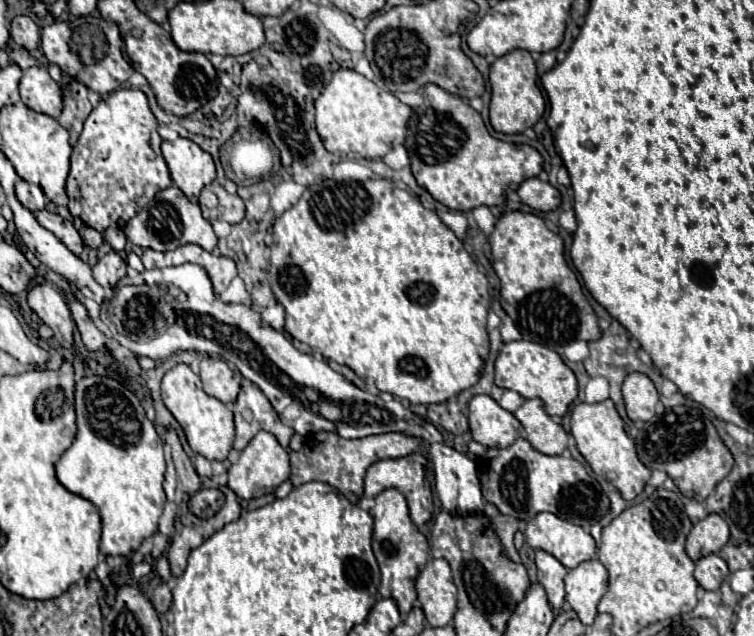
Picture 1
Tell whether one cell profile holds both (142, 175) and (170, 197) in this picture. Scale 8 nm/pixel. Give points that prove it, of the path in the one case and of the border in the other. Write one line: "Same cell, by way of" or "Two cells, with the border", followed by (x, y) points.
Two cells, with the border (124, 229), (127, 222), (130, 222), (131, 218), (137, 216), (142, 209), (145, 209), (161, 190), (174, 185)

